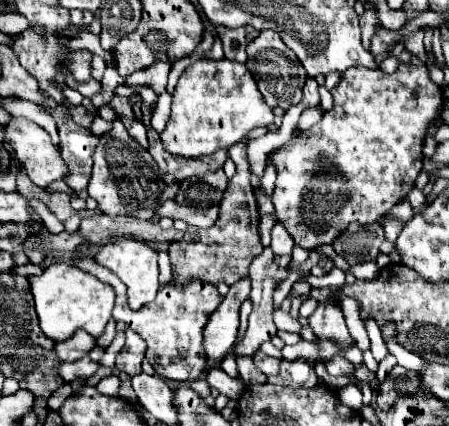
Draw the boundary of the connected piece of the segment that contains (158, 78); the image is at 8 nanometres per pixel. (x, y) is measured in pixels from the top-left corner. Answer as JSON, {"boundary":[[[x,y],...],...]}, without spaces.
{"boundary":[[[157,61],[155,65],[129,75],[127,85],[147,85],[157,95],[161,95],[167,87],[167,77],[169,77],[171,67],[173,67],[173,61]]]}

